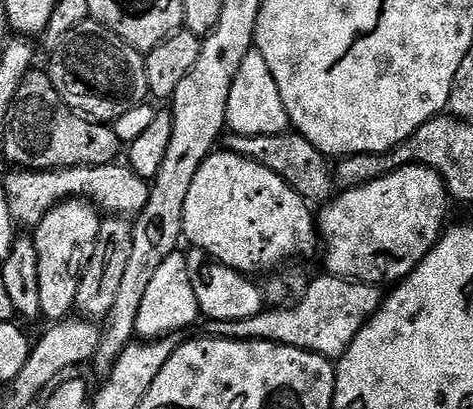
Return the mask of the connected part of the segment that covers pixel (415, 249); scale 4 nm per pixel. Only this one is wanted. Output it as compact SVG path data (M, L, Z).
M413 163L410 167L399 169L387 177L379 177L379 181L371 181L362 187L352 187L350 191L341 191L340 194L324 204L319 211L319 239L323 244L323 251L325 247L324 270L340 279L357 279L360 283L376 283L378 285L386 285L385 283L393 285L406 279L425 260L427 253L433 250L437 240L441 238L446 230L445 214L449 211L449 203L451 204L451 196L445 187L445 180L441 178L439 173L432 171L430 167L423 167L419 163Z

